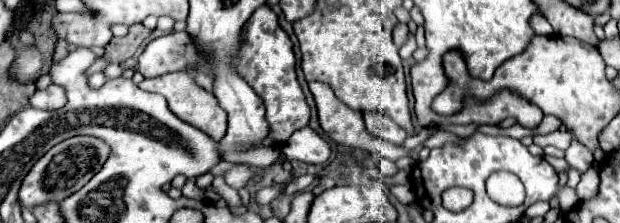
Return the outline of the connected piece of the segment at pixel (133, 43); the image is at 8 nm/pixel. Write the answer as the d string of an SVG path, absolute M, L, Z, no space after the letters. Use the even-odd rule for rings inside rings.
M133 25L129 29L127 37L113 37L111 43L105 47L105 59L109 59L111 63L125 63L127 59L133 57L133 53L139 49L139 45L143 43L145 37L149 37L151 31L145 29L143 25Z

